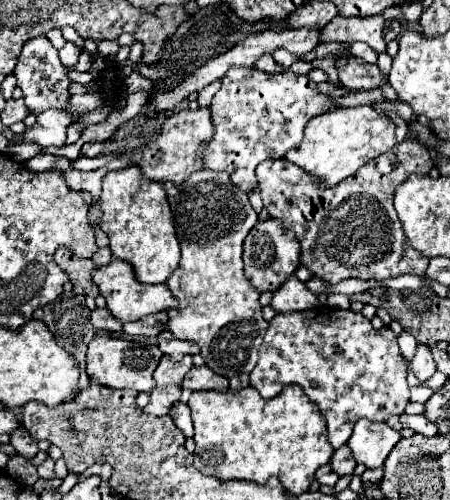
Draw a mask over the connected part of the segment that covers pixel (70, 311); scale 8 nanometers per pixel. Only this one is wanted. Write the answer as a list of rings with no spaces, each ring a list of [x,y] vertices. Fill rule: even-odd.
[[[73,295],[73,297],[57,297],[47,309],[37,309],[35,319],[43,321],[47,329],[53,333],[55,341],[75,357],[79,369],[81,369],[81,379],[79,379],[79,389],[83,391],[91,385],[91,379],[85,371],[85,353],[89,341],[95,337],[95,329],[89,321],[91,311],[85,307],[85,297],[83,295]]]

